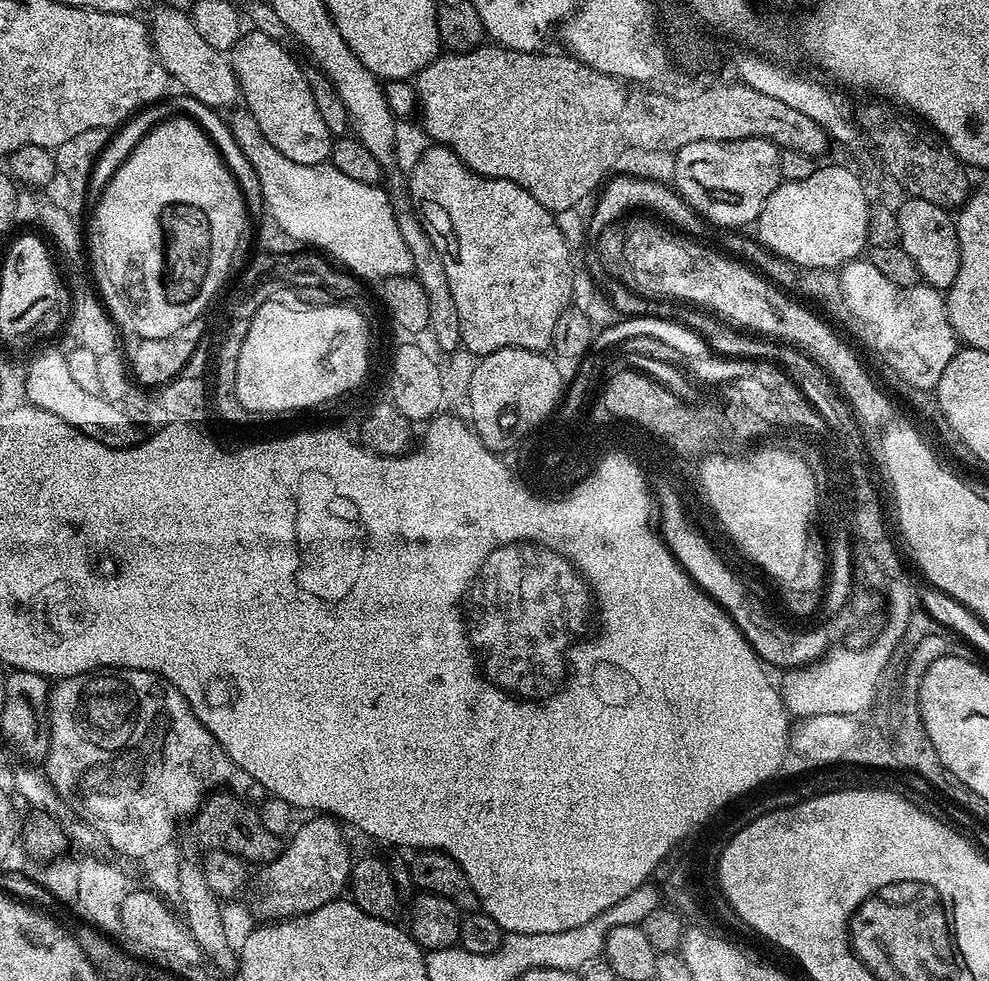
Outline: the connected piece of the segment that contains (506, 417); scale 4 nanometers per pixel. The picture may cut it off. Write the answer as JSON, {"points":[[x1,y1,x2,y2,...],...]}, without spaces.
{"points":[[503,348,491,352,471,369,468,379,466,398,472,407,471,427,474,429,481,442,493,450,508,448,515,445,521,438,529,435,531,428,536,428,552,411,561,403,566,391,566,376,560,373,561,365,551,355,544,352,531,352,525,348]]}

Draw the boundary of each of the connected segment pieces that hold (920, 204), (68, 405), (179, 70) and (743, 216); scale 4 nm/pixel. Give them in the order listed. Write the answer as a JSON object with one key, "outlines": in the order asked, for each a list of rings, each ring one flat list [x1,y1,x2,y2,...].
{"outlines":[[[908,198,905,201,901,208,895,209,900,235,899,246,906,250,906,254,910,254,910,258,914,258,914,266,918,266,923,283,946,290,958,278,960,265,956,221,950,215,949,209,934,206,934,202,915,198]],[[41,351,32,358,28,373,25,371,22,376,23,395,27,403,33,404,35,408,46,410,50,414,58,414,62,422,74,426,82,434,111,448,130,448,140,443,141,429,119,403,113,402,107,395,100,392,89,394,87,390,81,390,74,383,74,378,70,378,67,355,63,351]],[[171,6,158,9,150,19,150,35,162,66,175,83,177,80,184,87,181,89,187,95,217,110,231,109,231,104,241,99,240,83,231,59,203,40,202,34,194,30,194,22,187,11]],[[746,138,745,140,727,140,726,142,710,142,699,140,690,142,690,146,682,146,674,154,676,165,672,168,671,183,681,198,696,212,704,217,709,225,724,228,720,230,744,230,755,225,762,206,766,206,766,198,774,194,774,190,782,183,779,170,781,149,762,138]]]}

